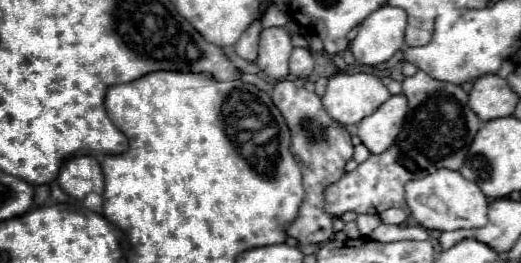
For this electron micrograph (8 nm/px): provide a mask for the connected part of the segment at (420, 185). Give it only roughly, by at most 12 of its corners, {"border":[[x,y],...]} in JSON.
{"border":[[440,168],[406,184],[412,218],[428,230],[480,228],[488,200]]}

